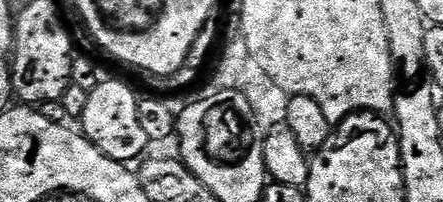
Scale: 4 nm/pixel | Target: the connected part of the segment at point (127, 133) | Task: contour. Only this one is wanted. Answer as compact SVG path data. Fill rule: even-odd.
M101 79L93 90L89 91L87 107L79 119L80 132L105 157L115 163L133 163L142 156L141 152L151 145L149 136L143 132L139 123L139 93L136 93L125 81L107 81ZM137 157L137 158L136 158Z

